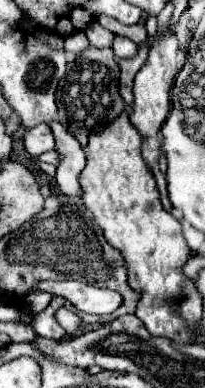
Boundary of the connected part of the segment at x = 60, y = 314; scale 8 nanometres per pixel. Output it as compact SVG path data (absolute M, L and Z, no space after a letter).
M59 308L57 314L55 314L55 318L57 318L57 322L59 322L71 336L79 332L79 326L81 326L79 316L75 316L73 312L69 312L67 308Z

